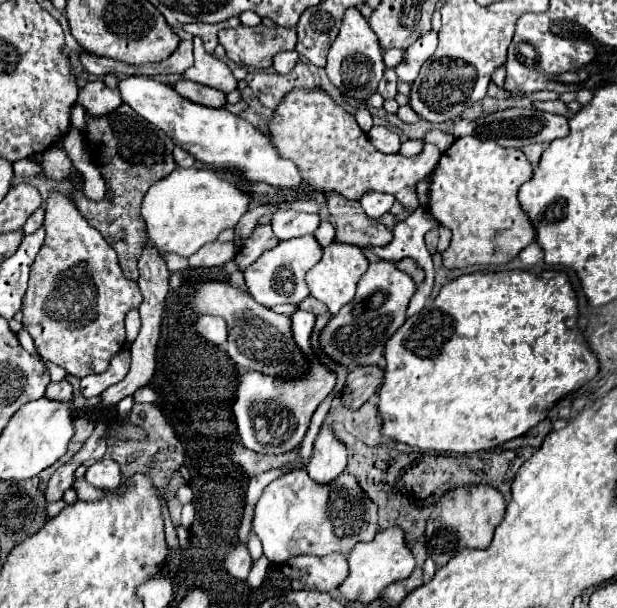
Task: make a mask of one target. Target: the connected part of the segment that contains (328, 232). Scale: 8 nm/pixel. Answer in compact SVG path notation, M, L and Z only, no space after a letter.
M323 220L323 222L319 224L317 232L315 232L315 238L317 238L317 242L319 242L321 246L329 246L329 244L333 242L333 238L335 238L335 228L333 228L333 224Z

